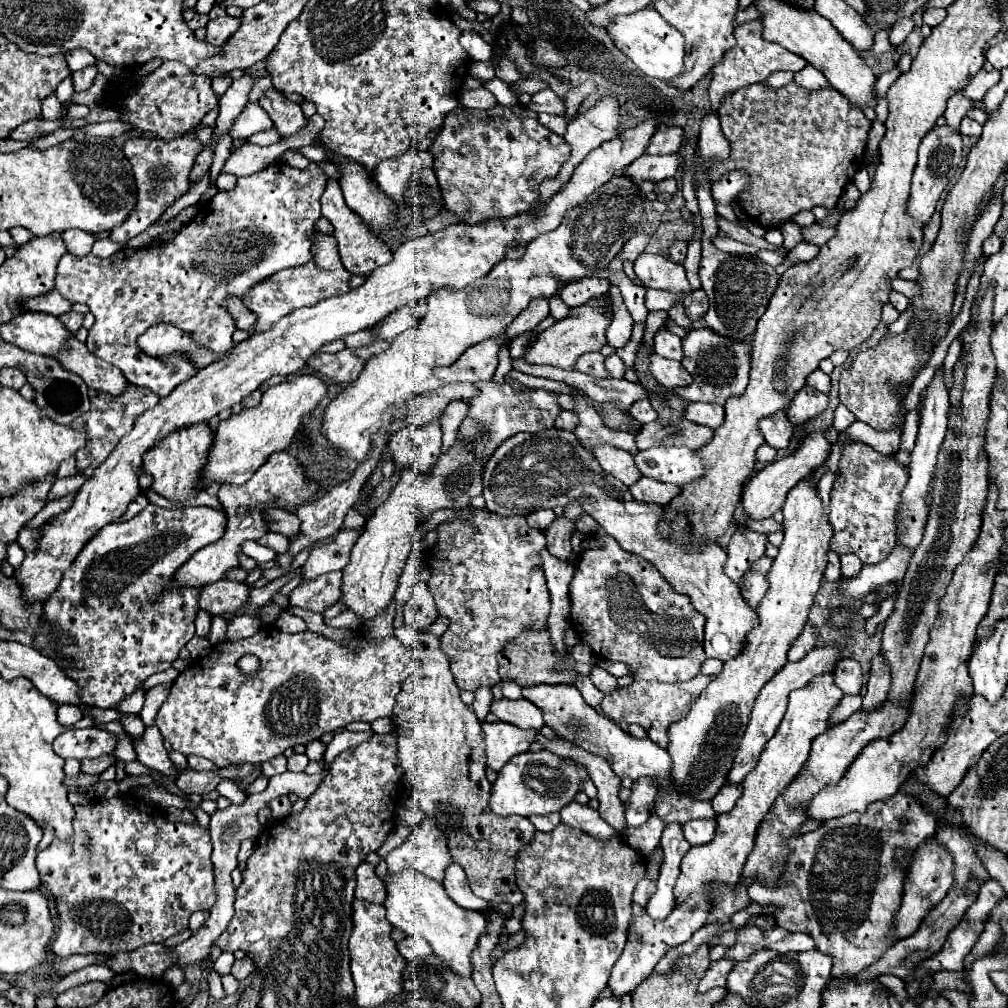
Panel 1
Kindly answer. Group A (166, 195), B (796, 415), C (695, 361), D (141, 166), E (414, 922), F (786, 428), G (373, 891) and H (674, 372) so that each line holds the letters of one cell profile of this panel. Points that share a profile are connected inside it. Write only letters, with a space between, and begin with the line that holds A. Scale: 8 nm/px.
A D
B
C
E
F
G
H

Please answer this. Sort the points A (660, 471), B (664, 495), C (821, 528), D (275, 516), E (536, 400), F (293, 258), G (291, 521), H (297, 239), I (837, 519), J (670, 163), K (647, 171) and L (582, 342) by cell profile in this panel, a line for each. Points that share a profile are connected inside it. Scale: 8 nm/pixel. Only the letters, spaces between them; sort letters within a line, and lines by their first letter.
A
B
C
D G
E
F H
I
J K
L

